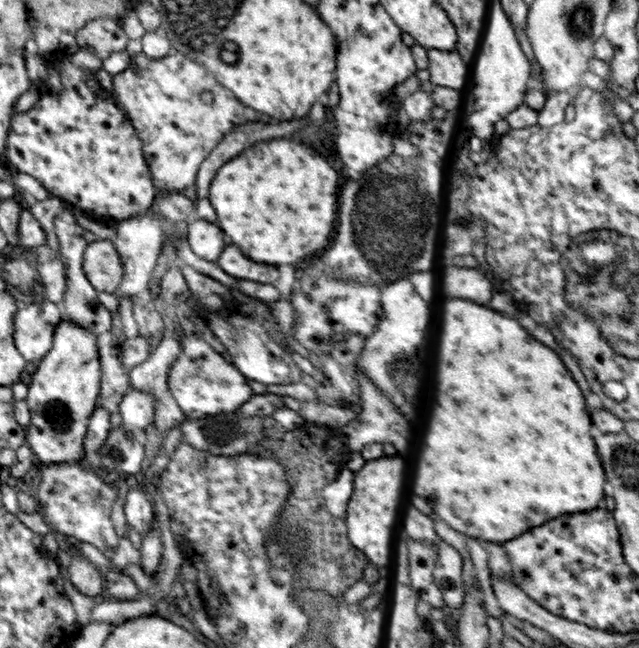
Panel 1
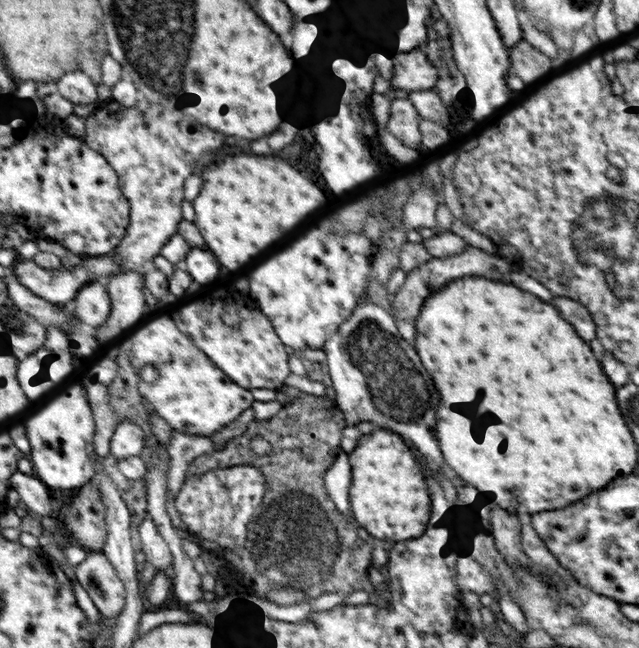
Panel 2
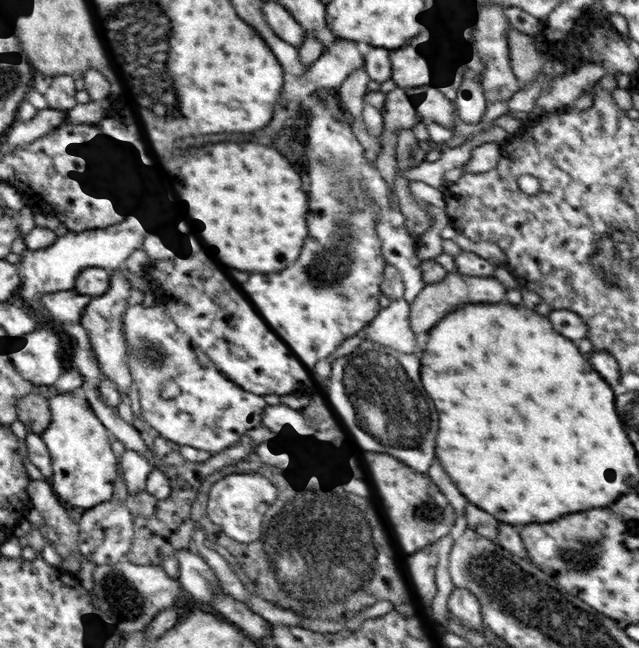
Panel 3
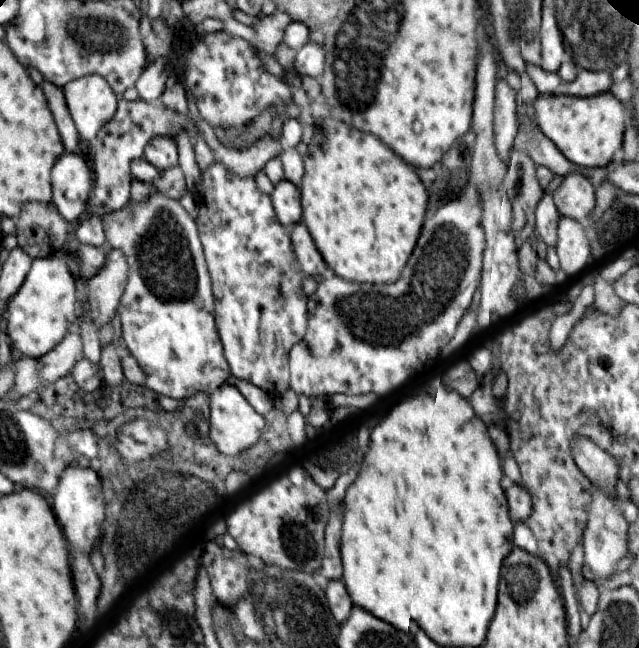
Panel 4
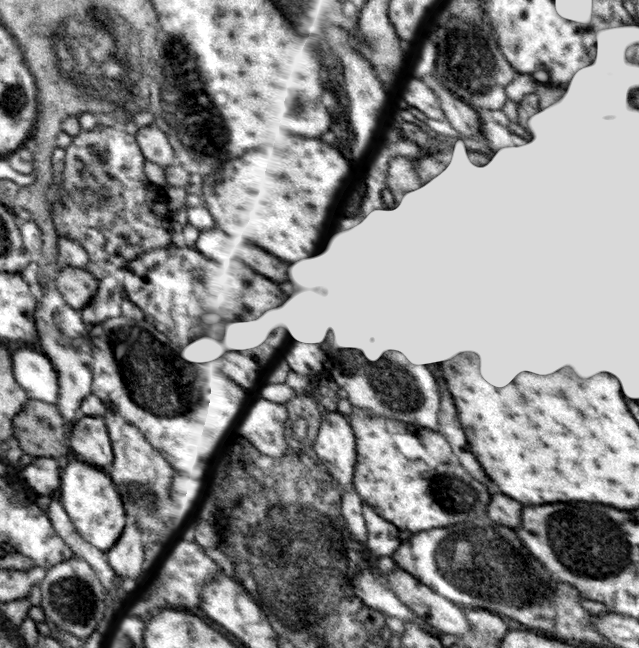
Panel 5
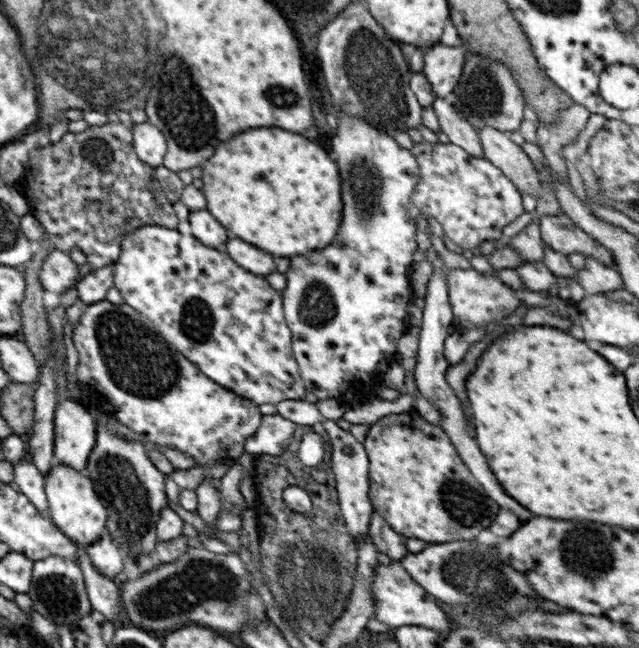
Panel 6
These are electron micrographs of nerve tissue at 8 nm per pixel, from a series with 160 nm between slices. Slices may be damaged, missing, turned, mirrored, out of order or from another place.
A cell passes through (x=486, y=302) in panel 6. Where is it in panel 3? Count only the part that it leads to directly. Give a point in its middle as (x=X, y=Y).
(x=436, y=301)

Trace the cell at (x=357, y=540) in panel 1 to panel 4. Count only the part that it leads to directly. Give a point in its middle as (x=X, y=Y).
(x=275, y=510)

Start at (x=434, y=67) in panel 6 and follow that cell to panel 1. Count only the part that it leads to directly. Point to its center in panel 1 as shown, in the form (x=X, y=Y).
(x=447, y=68)

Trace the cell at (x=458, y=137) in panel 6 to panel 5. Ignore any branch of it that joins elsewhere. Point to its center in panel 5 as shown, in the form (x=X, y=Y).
(x=417, y=94)

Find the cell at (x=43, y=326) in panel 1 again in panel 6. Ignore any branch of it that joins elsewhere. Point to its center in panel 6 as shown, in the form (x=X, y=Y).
(x=18, y=362)

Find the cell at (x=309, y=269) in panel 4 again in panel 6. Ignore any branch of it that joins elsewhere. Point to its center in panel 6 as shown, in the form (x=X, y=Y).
(x=254, y=260)

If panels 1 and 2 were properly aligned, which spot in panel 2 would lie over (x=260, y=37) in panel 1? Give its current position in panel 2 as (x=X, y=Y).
(x=222, y=56)

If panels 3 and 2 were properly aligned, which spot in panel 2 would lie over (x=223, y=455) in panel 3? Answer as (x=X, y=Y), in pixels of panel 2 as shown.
(x=210, y=451)

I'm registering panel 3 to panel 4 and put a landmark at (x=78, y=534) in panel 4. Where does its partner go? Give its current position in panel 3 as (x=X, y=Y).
(x=250, y=617)

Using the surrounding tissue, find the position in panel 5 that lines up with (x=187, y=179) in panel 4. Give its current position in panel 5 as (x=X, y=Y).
(x=123, y=297)

